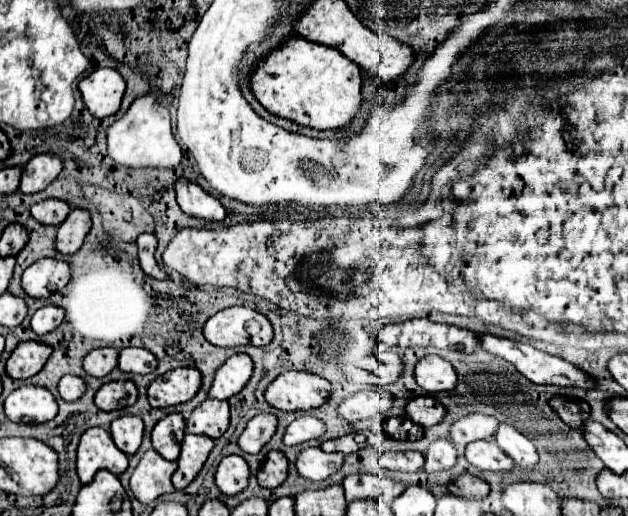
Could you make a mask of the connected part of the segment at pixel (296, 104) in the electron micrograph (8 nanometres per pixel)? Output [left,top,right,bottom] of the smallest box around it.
[250,36,360,130]

